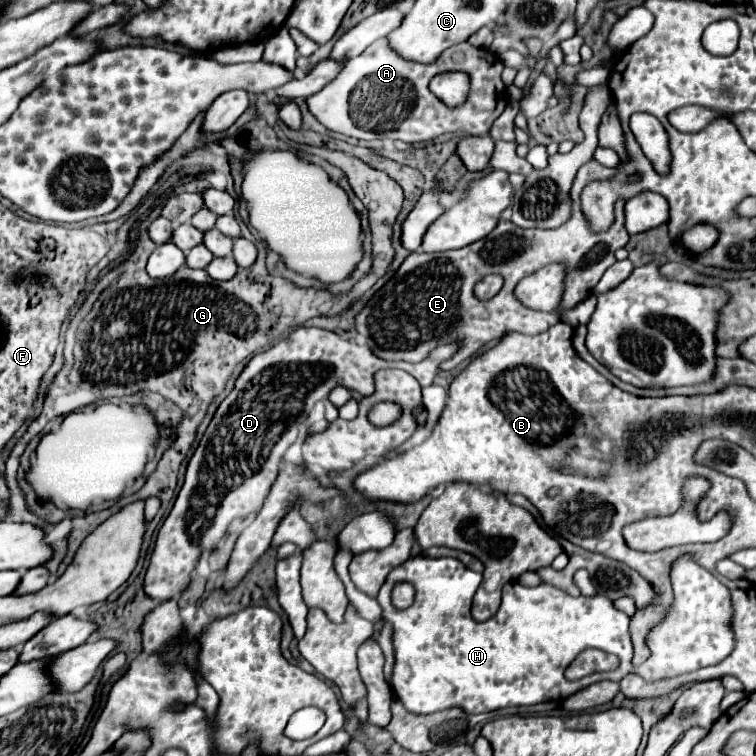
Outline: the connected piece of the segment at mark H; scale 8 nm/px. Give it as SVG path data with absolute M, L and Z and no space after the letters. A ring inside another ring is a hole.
M420 554L420 556L416 556L416 558L406 560L404 564L396 566L396 568L388 574L386 582L382 584L382 588L380 588L376 600L378 600L380 608L382 608L382 620L386 620L386 622L392 624L394 668L392 668L392 680L390 680L390 682L392 682L394 694L398 694L398 700L402 702L402 706L404 706L410 714L432 714L432 712L440 712L440 710L446 710L446 708L462 708L462 710L466 710L466 714L482 714L482 712L492 712L492 710L498 710L498 708L508 708L508 706L530 706L530 704L540 704L540 702L546 702L546 700L564 700L564 698L568 698L568 694L574 694L576 690L580 690L580 688L584 688L584 686L588 686L588 684L592 684L592 682L596 682L596 680L616 680L616 682L618 682L624 674L634 672L634 668L632 668L632 664L630 664L630 660L632 660L632 642L630 642L630 634L628 634L628 616L626 616L624 612L616 610L610 598L600 596L600 594L598 594L598 596L578 596L578 598L572 598L572 596L568 596L564 590L558 590L558 588L554 588L554 586L550 586L550 584L540 584L540 586L536 586L536 588L526 588L526 586L522 586L520 582L508 582L508 584L504 584L504 588L502 588L502 604L500 604L498 612L496 612L490 620L486 620L486 622L476 622L476 620L472 620L472 616L470 616L470 604L472 604L472 596L474 596L476 588L480 586L480 582L482 582L482 576L480 576L478 572L472 572L470 568L466 568L466 566L464 566L460 560L456 560L456 558L428 558L428 556L422 556L422 554ZM402 580L410 582L410 584L416 588L416 600L414 600L414 604L412 604L410 608L406 608L406 610L394 610L394 608L390 606L390 590L392 590L392 584L394 584L394 582L402 582ZM586 648L600 648L600 650L604 650L604 652L610 652L610 654L618 656L620 666L618 666L616 670L612 670L612 672L590 674L590 676L580 678L580 680L574 680L574 682L566 680L566 676L564 676L566 666L578 656L578 652L582 652L582 650L586 650Z

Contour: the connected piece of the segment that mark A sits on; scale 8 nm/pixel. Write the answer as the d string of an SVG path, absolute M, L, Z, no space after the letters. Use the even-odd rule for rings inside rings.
M380 38L360 56L352 58L334 82L324 86L318 94L308 96L308 108L328 130L362 140L384 136L416 144L446 132L484 136L508 106L508 92L500 74L500 58L486 48L472 46L470 42L450 46L434 62L420 64L402 58L386 38ZM442 72L468 74L470 92L464 104L450 108L430 92L430 80Z

